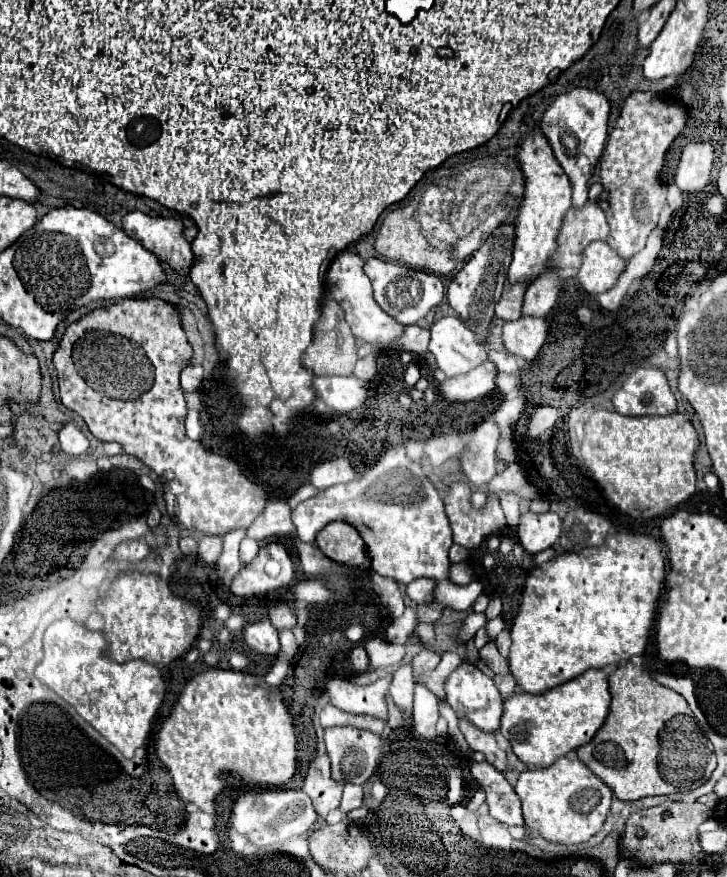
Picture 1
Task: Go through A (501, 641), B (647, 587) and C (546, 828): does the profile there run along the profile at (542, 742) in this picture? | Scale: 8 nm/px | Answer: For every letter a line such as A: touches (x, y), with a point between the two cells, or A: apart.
A: apart
B: touches (560, 683)
C: touches (551, 764)

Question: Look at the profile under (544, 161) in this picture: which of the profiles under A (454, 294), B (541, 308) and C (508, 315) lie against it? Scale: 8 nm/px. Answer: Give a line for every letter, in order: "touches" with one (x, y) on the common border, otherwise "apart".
A: touches (511, 251)
B: touches (540, 275)
C: touches (520, 280)

